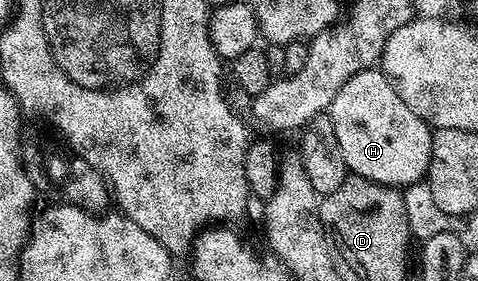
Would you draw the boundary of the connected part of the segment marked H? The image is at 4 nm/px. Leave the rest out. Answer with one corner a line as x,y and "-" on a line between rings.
371,67
355,74
355,78
335,94
328,113
335,126
335,138
339,138
339,150
343,150
343,162
352,175
398,190
426,179
433,132
425,120
399,98
384,72

